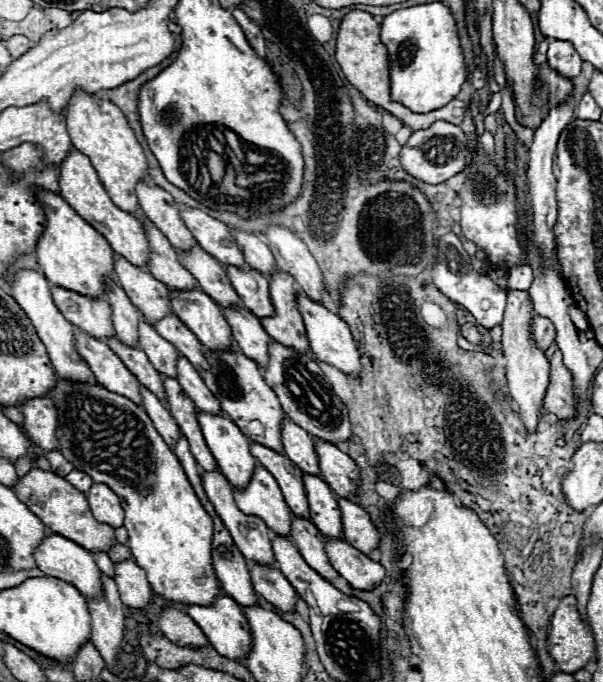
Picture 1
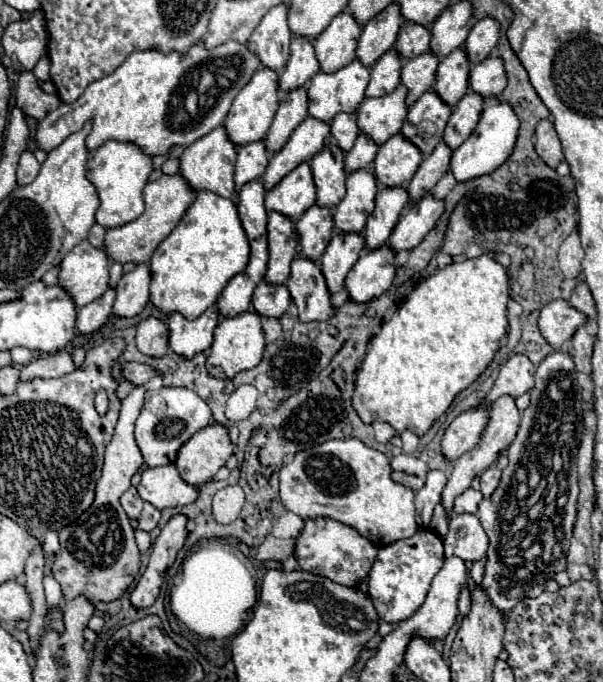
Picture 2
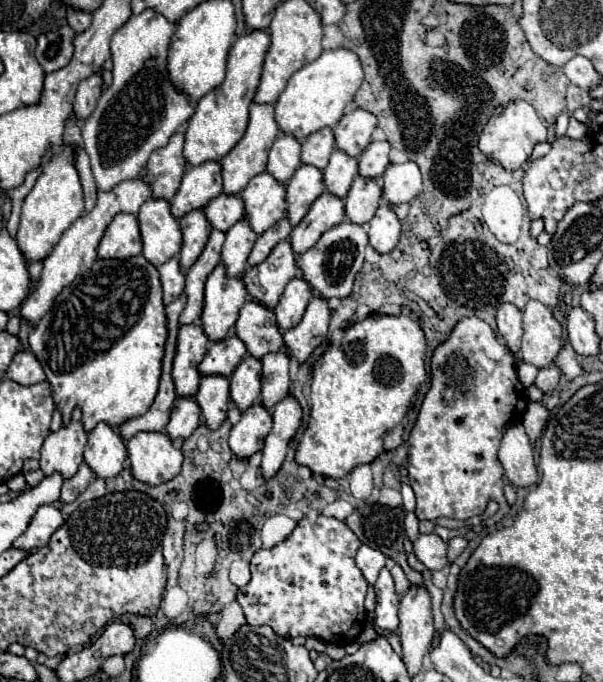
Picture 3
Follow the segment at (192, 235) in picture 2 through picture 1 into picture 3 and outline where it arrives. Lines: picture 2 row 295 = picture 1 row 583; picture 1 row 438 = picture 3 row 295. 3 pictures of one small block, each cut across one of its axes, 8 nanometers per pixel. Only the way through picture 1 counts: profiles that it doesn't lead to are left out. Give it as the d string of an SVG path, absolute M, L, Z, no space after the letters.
M142 254L126 260L100 258L88 272L66 286L56 296L52 310L42 316L28 338L30 350L40 360L46 378L52 384L54 402L64 416L64 424L70 422L72 410L76 406L82 408L82 422L88 432L98 422L106 422L116 428L126 420L144 414L152 406L158 392L164 344L168 338L166 324L166 306L162 302L158 268L152 266L152 262L148 262Z

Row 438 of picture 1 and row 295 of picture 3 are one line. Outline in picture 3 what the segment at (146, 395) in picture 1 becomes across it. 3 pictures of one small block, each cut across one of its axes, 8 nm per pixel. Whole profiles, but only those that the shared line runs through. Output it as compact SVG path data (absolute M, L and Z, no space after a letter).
M176 256L170 258L158 268L158 272L164 290L164 304L170 304L184 292L184 272L180 270L180 260Z

